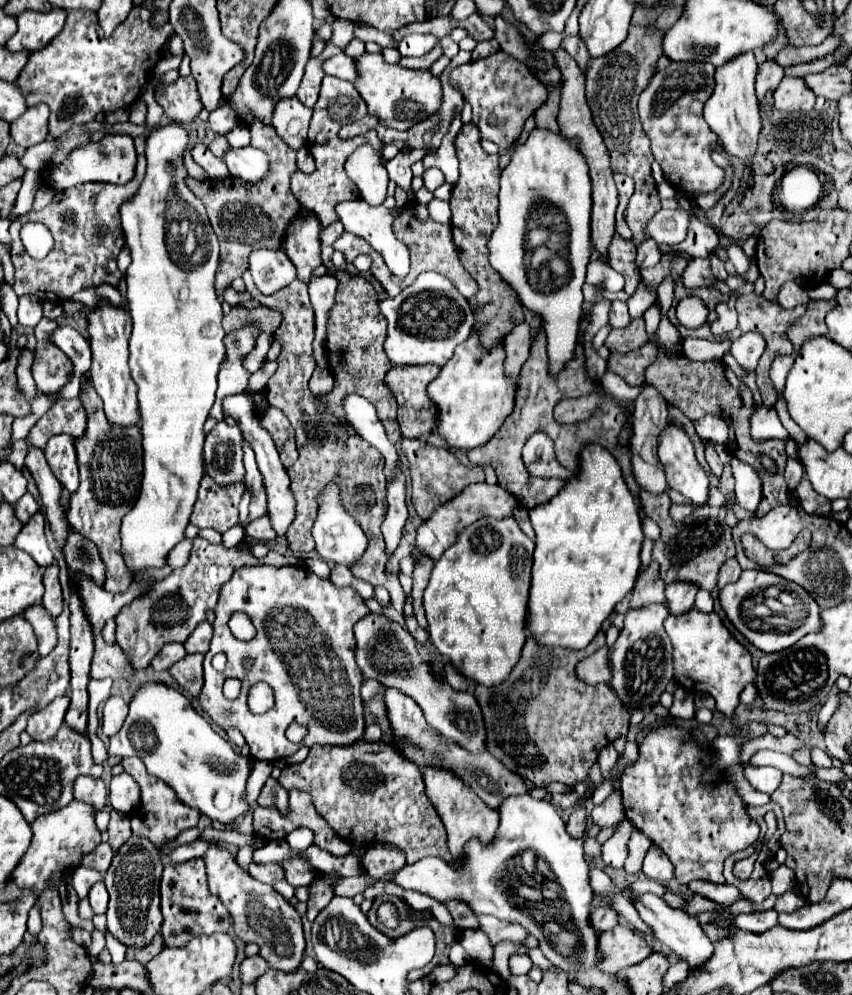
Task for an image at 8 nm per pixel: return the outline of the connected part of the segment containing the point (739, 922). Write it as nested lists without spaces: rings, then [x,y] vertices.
[[[759,911],[759,913],[739,913],[731,921],[733,927],[745,929],[751,933],[763,933],[777,925],[777,913],[775,911]]]

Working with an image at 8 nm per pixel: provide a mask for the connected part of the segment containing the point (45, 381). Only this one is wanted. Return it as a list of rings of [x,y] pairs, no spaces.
[[[37,341],[31,367],[37,391],[59,391],[67,383],[71,369],[73,363],[69,361],[69,357],[65,357],[65,353],[61,353],[61,349],[57,349],[53,343]]]

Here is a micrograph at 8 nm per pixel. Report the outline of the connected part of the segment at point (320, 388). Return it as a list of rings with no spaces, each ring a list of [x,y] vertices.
[[[315,371],[315,381],[311,381],[311,389],[313,393],[329,393],[333,389],[333,377],[331,373],[321,373],[321,371]]]

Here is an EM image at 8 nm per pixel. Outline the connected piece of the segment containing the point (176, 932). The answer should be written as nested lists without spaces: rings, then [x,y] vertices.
[[[191,859],[185,863],[167,865],[163,869],[161,877],[161,913],[163,913],[163,925],[161,935],[165,939],[167,947],[185,945],[195,935],[201,933],[223,933],[231,925],[229,911],[223,907],[223,903],[209,893],[207,887],[207,873],[205,863],[201,859]]]

